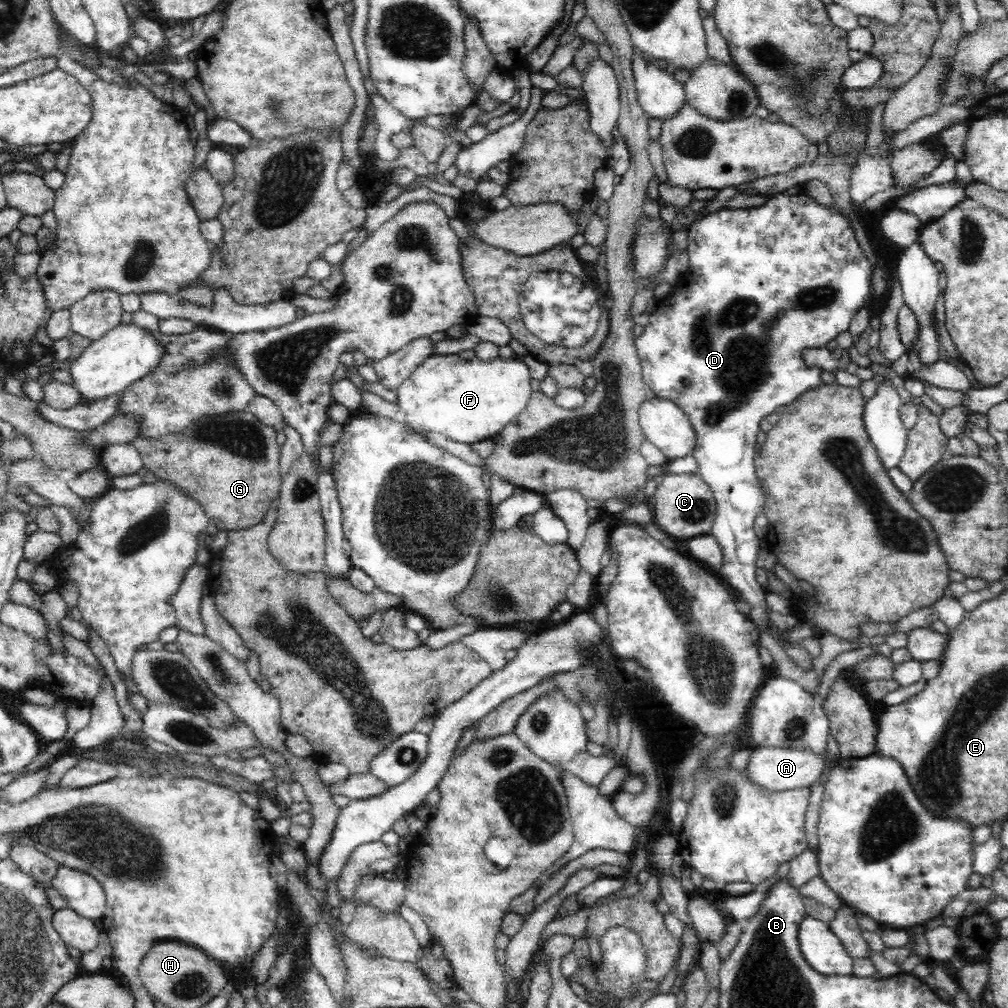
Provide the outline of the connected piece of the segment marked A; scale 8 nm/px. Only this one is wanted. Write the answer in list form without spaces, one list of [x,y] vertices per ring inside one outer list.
[[[755,747],[750,753],[746,765],[746,775],[762,789],[772,792],[794,790],[809,787],[812,783],[819,781],[820,773],[824,768],[822,756],[806,748],[784,748],[784,747]]]

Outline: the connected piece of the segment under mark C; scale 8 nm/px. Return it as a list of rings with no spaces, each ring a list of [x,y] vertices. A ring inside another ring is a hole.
[[[697,473],[664,475],[654,493],[656,497],[652,520],[667,535],[691,539],[711,532],[717,512],[717,502],[711,487]]]

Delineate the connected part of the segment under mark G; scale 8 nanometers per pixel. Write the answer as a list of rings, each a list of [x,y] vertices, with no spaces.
[[[249,410],[203,416],[183,431],[170,432],[159,439],[138,437],[138,440],[132,440],[130,444],[138,449],[145,470],[169,480],[183,494],[197,500],[205,508],[207,519],[218,530],[240,530],[260,523],[281,491],[282,481],[278,469],[280,446],[276,441],[276,431],[274,427],[262,424]]]

